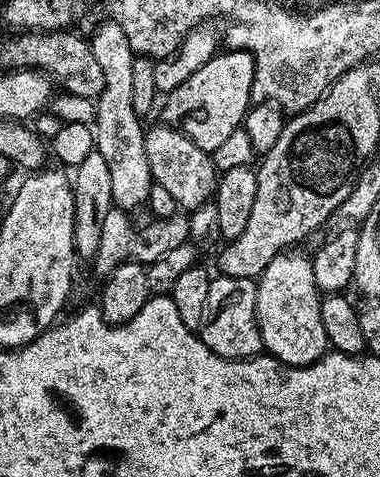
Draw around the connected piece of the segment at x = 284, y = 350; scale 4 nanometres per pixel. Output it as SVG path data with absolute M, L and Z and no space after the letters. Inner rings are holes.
M297 252L276 254L267 268L256 279L257 327L262 347L286 366L310 366L330 349L323 320L319 316L322 295L315 285L313 264L308 257Z

